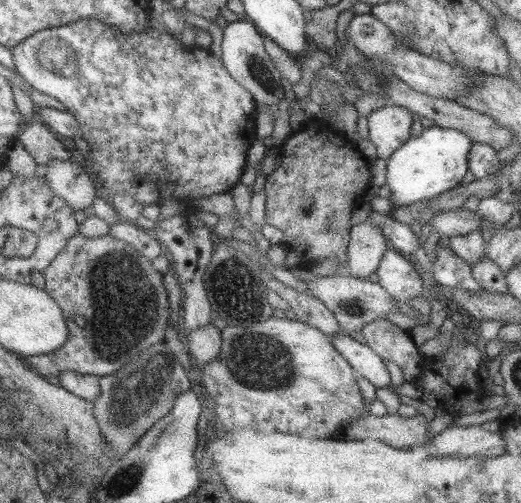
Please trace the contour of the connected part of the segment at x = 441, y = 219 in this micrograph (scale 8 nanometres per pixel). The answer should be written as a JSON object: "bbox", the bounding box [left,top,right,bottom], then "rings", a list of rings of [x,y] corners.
{"bbox":[428,207,485,238],"rings":[[[461,207],[433,214],[428,224],[439,235],[447,235],[450,238],[469,233],[477,228],[481,229],[482,219],[485,217]]]}

